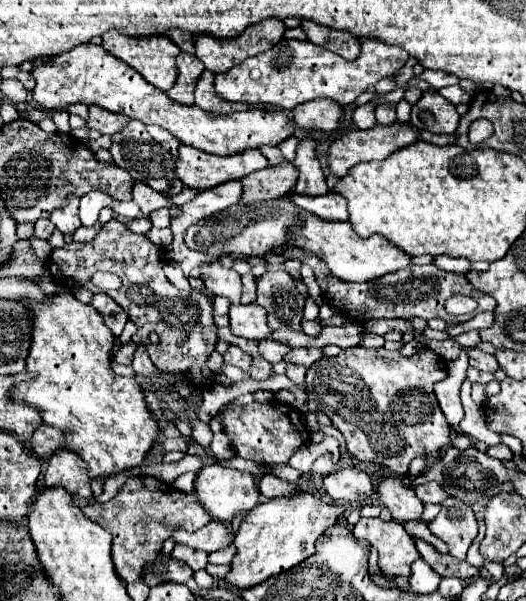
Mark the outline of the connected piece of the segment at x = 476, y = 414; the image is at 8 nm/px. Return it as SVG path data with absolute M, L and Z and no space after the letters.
M464 380L460 389L464 409L464 418L459 424L460 430L470 437L485 442L488 446L501 443L500 435L486 427L483 410L471 398L471 388L472 383Z

